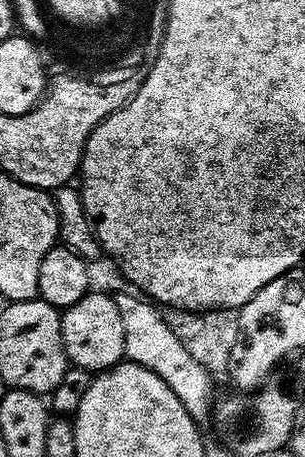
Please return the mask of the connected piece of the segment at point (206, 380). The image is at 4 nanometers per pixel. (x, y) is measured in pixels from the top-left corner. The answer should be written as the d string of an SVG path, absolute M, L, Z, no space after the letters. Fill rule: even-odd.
M131 291L116 293L114 298L117 311L121 311L121 327L125 327L123 351L126 360L153 371L153 375L160 377L169 387L169 391L173 391L173 395L181 399L185 411L189 411L189 415L196 423L206 422L213 408L213 396L211 397L213 374L189 355L185 346L167 326L164 314L150 300Z

